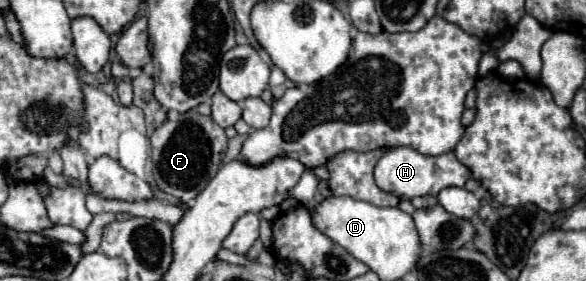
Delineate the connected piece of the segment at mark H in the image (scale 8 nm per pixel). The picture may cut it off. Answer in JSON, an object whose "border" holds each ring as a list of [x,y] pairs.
{"border":[[[394,147],[390,149],[376,165],[374,179],[376,185],[388,193],[394,193],[402,199],[414,199],[418,195],[438,195],[446,187],[464,187],[466,181],[472,177],[470,169],[462,165],[454,151],[442,153],[438,157],[422,155],[410,147]]]}

